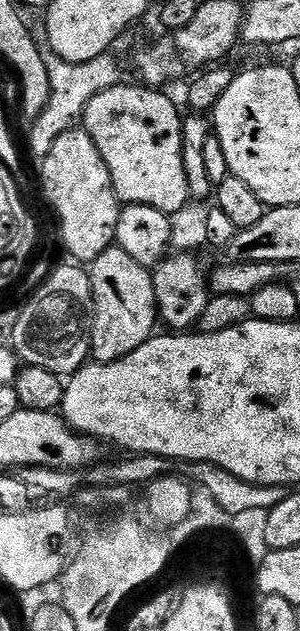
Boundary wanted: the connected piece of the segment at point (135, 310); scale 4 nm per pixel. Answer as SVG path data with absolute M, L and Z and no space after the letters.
M111 247L92 261L88 274L89 281L93 284L93 330L89 348L92 360L106 365L112 361L130 357L144 341L154 336L156 329L153 328L159 325L152 272L146 266L135 263L135 259L127 255L127 251Z

